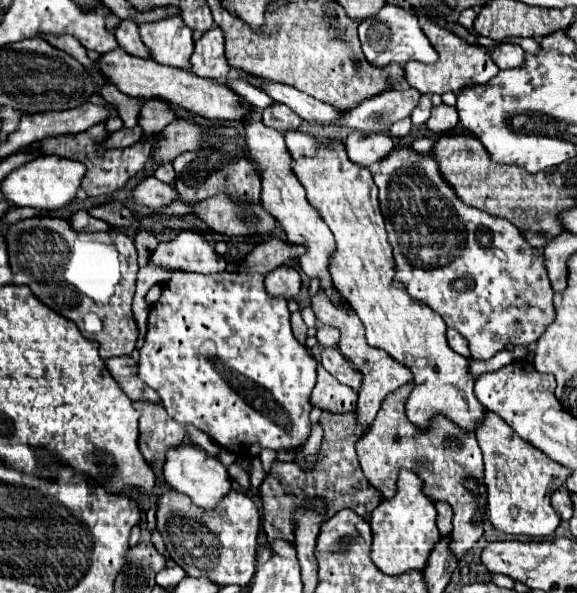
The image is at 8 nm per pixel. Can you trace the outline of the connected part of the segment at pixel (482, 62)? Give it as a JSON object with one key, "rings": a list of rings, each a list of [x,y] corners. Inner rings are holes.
{"rings":[[[425,19],[421,23],[421,29],[423,33],[427,35],[427,39],[431,41],[431,45],[435,47],[435,51],[439,53],[439,59],[433,63],[433,65],[425,65],[425,63],[419,63],[419,61],[409,61],[405,65],[405,79],[411,87],[415,87],[419,93],[445,93],[445,91],[451,91],[451,93],[457,93],[461,91],[463,87],[471,87],[471,85],[481,85],[481,83],[487,83],[491,77],[495,77],[499,73],[497,65],[493,63],[491,55],[489,55],[489,47],[483,47],[483,45],[473,45],[473,43],[467,43],[465,39],[457,37],[453,31],[449,31],[447,27],[441,27],[437,25],[435,21],[431,19]]]}

